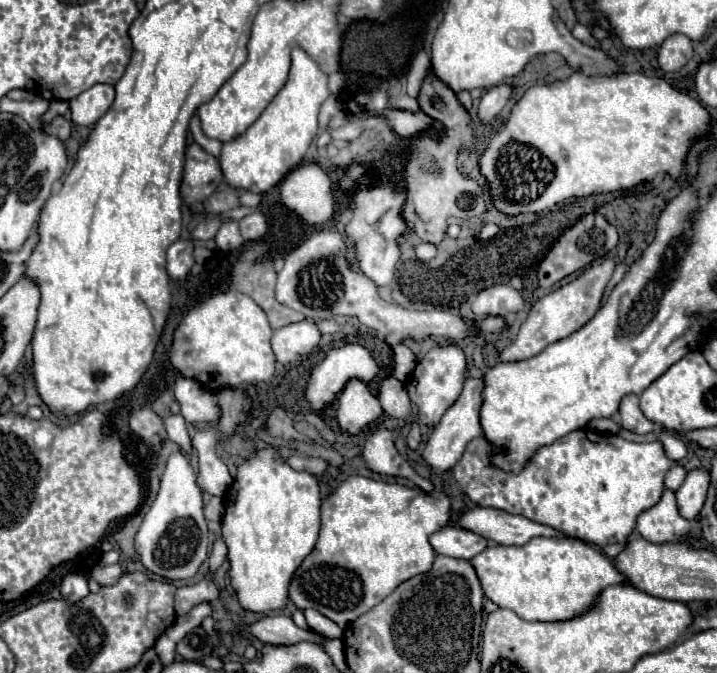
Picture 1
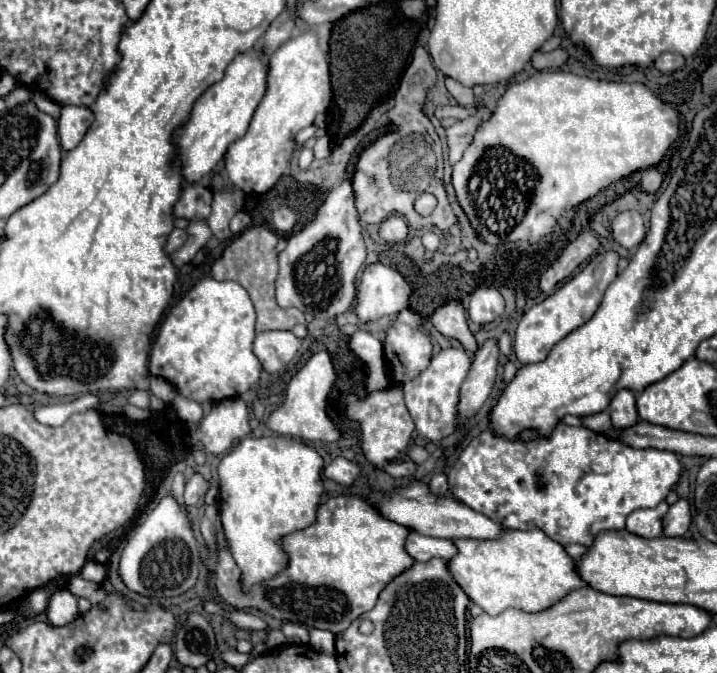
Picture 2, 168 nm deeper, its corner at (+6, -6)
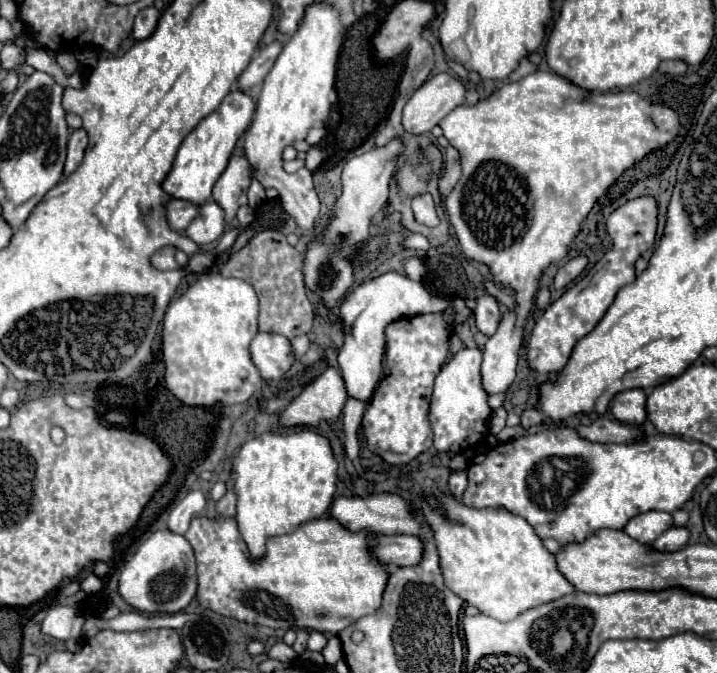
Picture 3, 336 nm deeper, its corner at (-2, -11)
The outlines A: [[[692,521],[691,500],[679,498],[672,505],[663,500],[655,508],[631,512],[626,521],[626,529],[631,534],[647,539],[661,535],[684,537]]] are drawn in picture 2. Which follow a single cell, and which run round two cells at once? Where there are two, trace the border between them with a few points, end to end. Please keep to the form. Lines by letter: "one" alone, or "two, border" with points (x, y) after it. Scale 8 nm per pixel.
A: two, border (670, 505), (662, 520), (663, 534)

